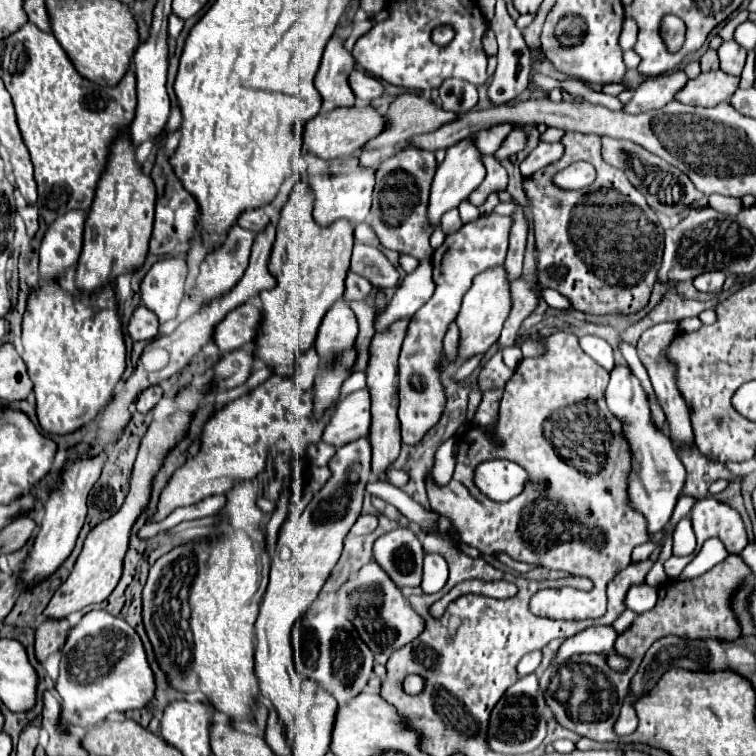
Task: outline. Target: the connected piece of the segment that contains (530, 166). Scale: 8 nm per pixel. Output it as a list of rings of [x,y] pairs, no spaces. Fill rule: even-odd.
[[[540,142],[522,162],[520,162],[520,172],[522,176],[530,176],[536,170],[540,170],[542,166],[556,162],[562,156],[562,144],[546,144]]]

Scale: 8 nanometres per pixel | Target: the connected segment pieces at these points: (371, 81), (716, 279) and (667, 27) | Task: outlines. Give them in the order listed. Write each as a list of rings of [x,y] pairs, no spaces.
[[[356,68],[348,76],[348,84],[350,84],[354,96],[360,98],[360,100],[374,100],[382,92],[382,84],[380,84],[378,78],[368,76],[366,72],[356,70]]]
[[[704,272],[694,278],[694,286],[702,292],[718,292],[720,286],[724,284],[724,272]]]
[[[664,16],[660,22],[660,34],[668,46],[668,50],[678,52],[684,44],[684,22],[676,16]]]

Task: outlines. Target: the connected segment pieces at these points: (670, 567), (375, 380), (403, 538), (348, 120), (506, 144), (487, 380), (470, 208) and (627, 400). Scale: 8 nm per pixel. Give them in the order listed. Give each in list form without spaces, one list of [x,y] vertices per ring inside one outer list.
[[[694,552],[688,554],[688,556],[670,556],[670,558],[664,562],[664,570],[666,570],[666,574],[668,574],[668,576],[676,576],[676,574],[680,574],[680,572],[684,570],[684,566],[686,566],[694,556],[696,556]]]
[[[396,320],[384,332],[376,332],[368,348],[368,368],[366,368],[366,386],[372,398],[372,426],[370,426],[370,444],[372,444],[372,472],[378,478],[384,478],[400,453],[400,422],[396,416],[398,410],[398,352],[406,334],[410,320]]]
[[[408,528],[392,530],[374,542],[374,562],[398,586],[420,586],[424,550],[416,534]]]
[[[372,106],[334,108],[330,112],[318,112],[306,124],[302,140],[304,140],[304,148],[308,154],[322,158],[322,160],[336,160],[336,158],[344,158],[344,156],[350,156],[356,150],[360,150],[370,138],[378,136],[378,132],[382,132],[384,126],[386,126],[386,120]]]
[[[516,126],[516,128],[506,136],[506,140],[502,142],[502,146],[494,152],[494,158],[496,158],[496,160],[510,158],[510,156],[518,154],[518,152],[524,148],[524,144],[526,144],[526,134],[524,134],[522,128]]]
[[[498,350],[480,370],[478,376],[478,388],[482,392],[490,392],[490,390],[504,390],[504,384],[510,380],[512,370],[504,364],[502,360],[502,350]]]
[[[468,198],[458,206],[459,215],[464,224],[471,222],[479,217],[478,208],[470,204]]]
[[[618,366],[610,372],[610,384],[606,388],[606,402],[610,412],[624,422],[626,440],[632,446],[632,474],[630,474],[630,500],[636,510],[640,510],[648,520],[648,530],[652,534],[664,530],[672,510],[684,488],[684,466],[676,454],[674,444],[668,434],[652,424],[646,394],[638,378],[628,366]]]

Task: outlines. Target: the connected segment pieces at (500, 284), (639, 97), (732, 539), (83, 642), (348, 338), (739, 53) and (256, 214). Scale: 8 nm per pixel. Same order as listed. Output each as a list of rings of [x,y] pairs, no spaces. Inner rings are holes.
[[[504,266],[500,268],[494,268],[494,270],[488,270],[484,272],[482,276],[474,278],[474,284],[472,288],[468,290],[468,294],[464,296],[462,300],[462,308],[456,316],[456,324],[460,328],[460,340],[458,340],[458,354],[456,354],[456,360],[450,360],[448,356],[442,354],[442,358],[438,360],[438,370],[444,372],[448,364],[456,362],[456,364],[462,364],[464,360],[472,358],[472,356],[478,356],[478,354],[486,354],[486,350],[498,340],[500,336],[500,330],[502,330],[502,322],[506,320],[508,312],[510,312],[510,286],[506,282],[506,270]]]
[[[682,70],[672,74],[650,76],[632,92],[632,100],[622,106],[622,112],[640,114],[640,112],[662,108],[666,106],[666,102],[674,98],[676,90],[680,90],[686,84],[686,80],[688,78]]]
[[[712,498],[698,500],[692,506],[690,522],[698,542],[696,548],[702,548],[702,544],[712,536],[720,538],[730,554],[738,554],[748,544],[740,514]]]
[[[92,610],[70,628],[62,646],[56,692],[62,698],[60,728],[88,728],[112,712],[144,708],[154,696],[154,674],[148,666],[142,642],[132,626],[104,610]]]
[[[338,300],[332,304],[332,308],[326,312],[316,338],[316,352],[320,358],[330,356],[332,352],[340,352],[344,348],[350,348],[358,334],[358,322],[354,312],[348,308],[346,302]]]
[[[734,40],[724,42],[718,48],[718,58],[720,58],[720,70],[724,74],[740,76],[740,72],[744,68],[744,60],[746,60],[746,50],[742,50],[742,46],[738,46]]]
[[[252,208],[252,210],[244,210],[238,218],[238,224],[242,228],[248,228],[252,232],[260,232],[266,224],[270,222],[268,214],[262,210],[262,208]]]

